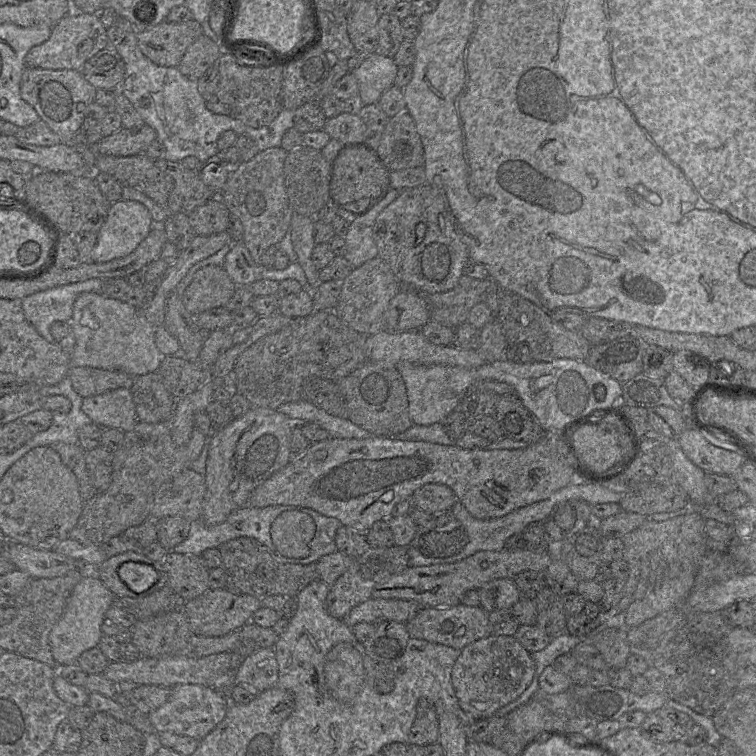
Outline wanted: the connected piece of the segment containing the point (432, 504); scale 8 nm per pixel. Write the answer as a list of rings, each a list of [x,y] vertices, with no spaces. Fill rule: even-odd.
[[[430,483],[417,489],[411,497],[412,507],[437,515],[451,510],[457,502],[456,495],[448,486]]]

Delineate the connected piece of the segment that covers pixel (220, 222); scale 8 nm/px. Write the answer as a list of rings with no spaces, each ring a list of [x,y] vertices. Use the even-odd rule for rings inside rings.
[[[214,196],[188,215],[195,235],[212,235],[226,231],[230,212],[223,201]]]

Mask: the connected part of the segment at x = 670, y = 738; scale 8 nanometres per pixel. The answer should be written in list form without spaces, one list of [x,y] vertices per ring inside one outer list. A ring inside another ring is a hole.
[[[661,707],[646,714],[639,727],[641,733],[658,743],[682,742],[688,745],[706,743],[705,729],[686,713]]]

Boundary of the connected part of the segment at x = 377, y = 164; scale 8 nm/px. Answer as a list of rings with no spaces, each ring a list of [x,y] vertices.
[[[365,148],[344,150],[334,163],[330,198],[342,204],[377,198],[390,188],[390,170]]]

